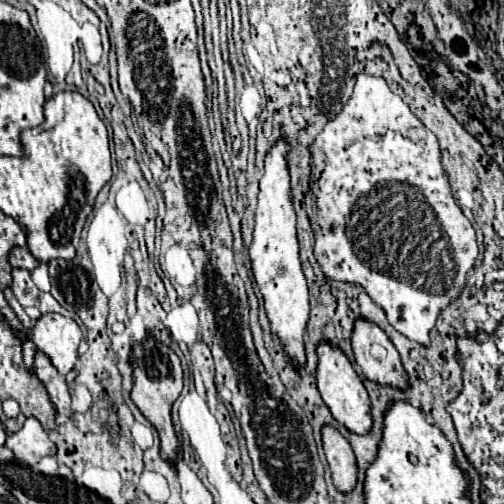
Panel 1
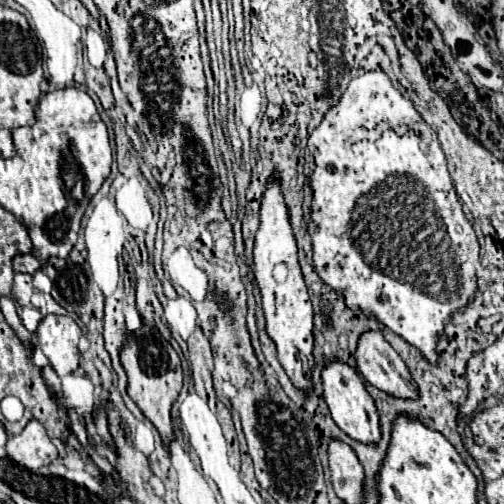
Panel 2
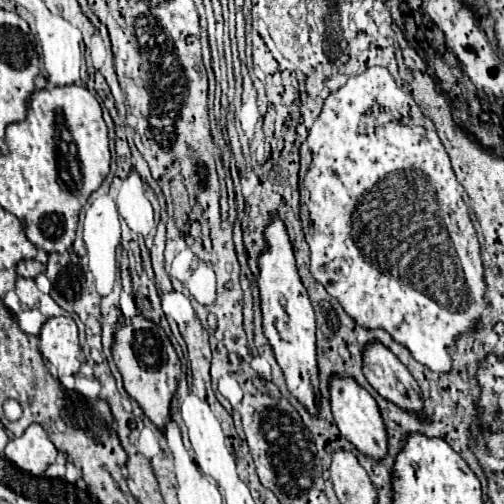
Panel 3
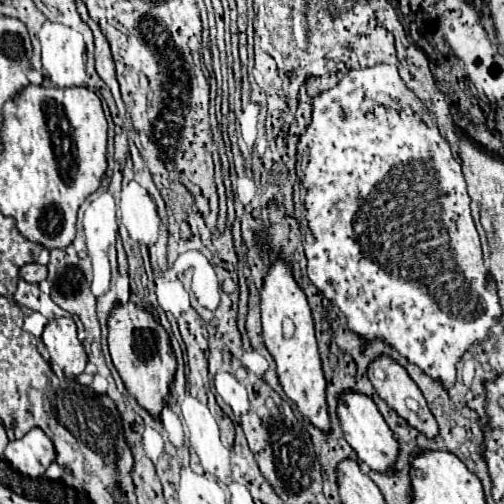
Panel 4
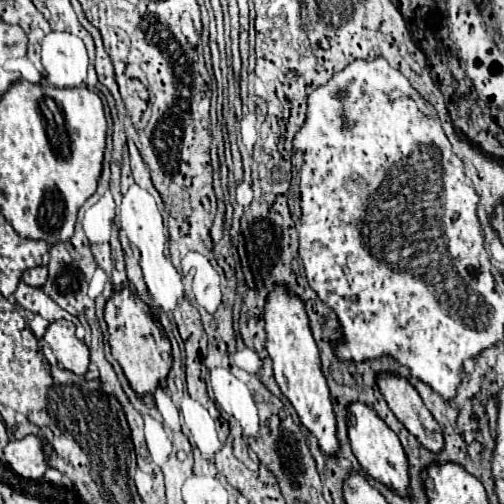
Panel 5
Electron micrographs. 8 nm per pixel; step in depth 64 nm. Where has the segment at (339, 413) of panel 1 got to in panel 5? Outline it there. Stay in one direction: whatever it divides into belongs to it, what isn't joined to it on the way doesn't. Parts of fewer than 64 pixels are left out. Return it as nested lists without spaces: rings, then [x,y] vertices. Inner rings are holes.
[[[352,402],[348,406],[348,416],[346,416],[346,424],[348,424],[348,438],[352,444],[352,452],[358,458],[360,466],[378,482],[394,488],[398,494],[406,494],[410,480],[408,480],[408,460],[404,454],[404,448],[396,436],[396,432],[392,432],[388,428],[388,424],[384,424],[384,420],[380,420],[380,416],[376,416],[374,408],[364,404],[364,402]]]

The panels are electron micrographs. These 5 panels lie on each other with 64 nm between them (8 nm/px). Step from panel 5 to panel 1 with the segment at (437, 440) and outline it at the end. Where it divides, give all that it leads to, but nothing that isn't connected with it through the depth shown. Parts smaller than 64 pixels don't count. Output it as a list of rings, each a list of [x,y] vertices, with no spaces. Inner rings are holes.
[[[356,320],[352,330],[352,350],[364,378],[396,388],[408,386],[398,350],[386,332],[370,320]]]

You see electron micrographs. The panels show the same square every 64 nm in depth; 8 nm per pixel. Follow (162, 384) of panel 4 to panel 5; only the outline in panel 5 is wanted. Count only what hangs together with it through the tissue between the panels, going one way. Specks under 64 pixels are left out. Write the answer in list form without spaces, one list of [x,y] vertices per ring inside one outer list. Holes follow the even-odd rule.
[[[124,286],[120,292],[116,292],[108,304],[106,304],[106,324],[108,324],[108,342],[112,348],[112,356],[122,366],[122,372],[126,374],[132,390],[136,396],[148,396],[154,394],[162,382],[166,380],[170,368],[172,368],[172,348],[170,340],[164,334],[162,324],[152,316],[150,308],[134,294],[130,294],[128,286]]]

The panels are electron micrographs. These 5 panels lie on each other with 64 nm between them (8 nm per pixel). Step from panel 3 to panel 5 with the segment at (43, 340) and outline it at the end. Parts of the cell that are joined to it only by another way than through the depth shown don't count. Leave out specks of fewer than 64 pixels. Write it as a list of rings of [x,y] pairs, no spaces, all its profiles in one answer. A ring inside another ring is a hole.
[[[56,320],[46,328],[46,334],[42,336],[50,350],[54,352],[58,364],[64,370],[70,370],[74,374],[86,374],[90,352],[82,340],[76,338],[76,326],[68,320]]]

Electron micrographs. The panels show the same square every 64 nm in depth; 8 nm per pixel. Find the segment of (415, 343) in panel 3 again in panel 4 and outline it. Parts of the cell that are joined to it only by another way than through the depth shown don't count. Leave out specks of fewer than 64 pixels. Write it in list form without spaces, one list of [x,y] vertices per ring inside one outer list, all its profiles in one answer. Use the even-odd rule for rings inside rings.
[[[378,64],[372,68],[364,68],[364,70],[350,70],[338,86],[334,86],[332,90],[324,92],[322,96],[318,96],[314,100],[312,124],[306,128],[306,134],[300,138],[298,148],[302,148],[302,146],[308,148],[308,168],[306,168],[304,180],[302,180],[308,194],[306,194],[306,202],[302,206],[304,210],[298,216],[298,224],[300,224],[300,232],[302,232],[302,244],[304,244],[304,252],[308,258],[308,276],[312,280],[312,284],[318,290],[322,290],[324,296],[330,298],[346,314],[348,326],[352,332],[360,334],[366,340],[384,338],[402,356],[406,356],[410,362],[418,364],[428,376],[438,378],[446,388],[450,388],[456,380],[456,362],[466,352],[466,346],[468,346],[466,342],[476,344],[488,332],[488,328],[500,318],[500,300],[494,290],[494,282],[490,280],[490,276],[484,268],[484,262],[482,262],[480,238],[478,238],[478,232],[476,232],[472,216],[470,216],[470,206],[468,206],[470,198],[468,198],[464,176],[460,172],[460,166],[452,158],[448,142],[440,136],[434,116],[428,110],[424,110],[424,104],[416,98],[416,94],[404,86],[404,82],[400,80],[398,70],[394,66]],[[384,182],[388,184],[388,190],[380,188],[380,184],[384,186]],[[414,254],[418,260],[416,266],[410,264]],[[404,268],[406,268],[406,274],[400,274],[400,270],[404,270]],[[464,282],[466,282],[466,286],[464,286]],[[416,288],[424,288],[424,290],[416,290]],[[410,300],[420,300],[420,304],[410,302]],[[470,306],[474,306],[474,308],[470,308]],[[488,318],[492,318],[492,322]]]

